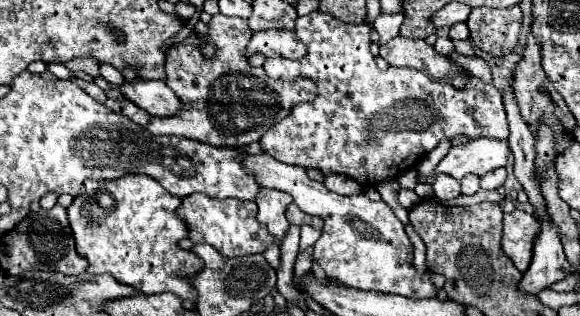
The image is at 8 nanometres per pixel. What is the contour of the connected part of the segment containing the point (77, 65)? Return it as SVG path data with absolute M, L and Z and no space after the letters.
M71 59L71 63L67 63L69 71L85 71L91 77L99 77L99 63L95 59Z

